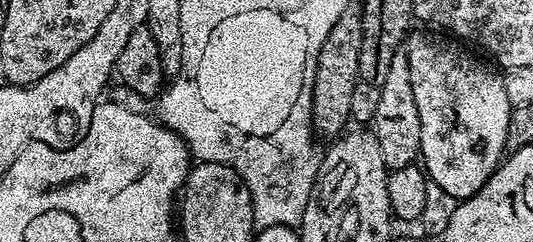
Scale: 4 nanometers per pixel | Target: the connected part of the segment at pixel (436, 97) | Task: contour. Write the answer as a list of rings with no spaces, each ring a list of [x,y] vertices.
[[[416,33],[410,34],[407,39],[408,64],[411,65],[411,89],[415,89],[415,105],[419,105],[419,125],[421,126],[421,153],[419,159],[423,164],[426,176],[438,184],[445,193],[449,193],[451,197],[458,201],[470,199],[472,195],[479,193],[479,189],[483,189],[483,185],[491,177],[491,173],[496,171],[498,163],[506,154],[505,138],[508,137],[507,127],[511,110],[507,101],[507,89],[503,89],[502,76],[500,74],[496,75],[493,71],[488,71],[475,56],[468,55],[464,51],[464,49],[466,50],[464,46],[461,47],[452,47],[451,44],[440,43],[439,40],[432,39],[429,35],[416,35]]]

